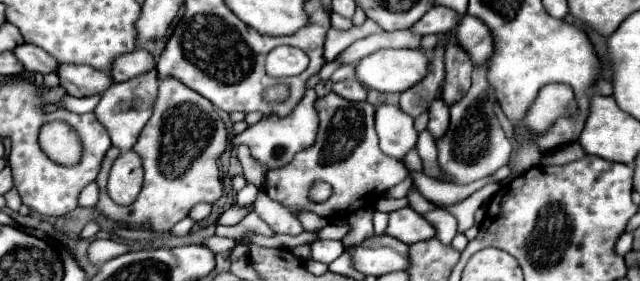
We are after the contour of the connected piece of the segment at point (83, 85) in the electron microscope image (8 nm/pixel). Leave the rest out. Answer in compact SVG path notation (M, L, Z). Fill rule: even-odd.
M62 64L58 68L58 78L60 78L60 86L64 84L64 90L70 96L104 94L108 86L114 84L110 74L90 66L76 66L76 64Z

